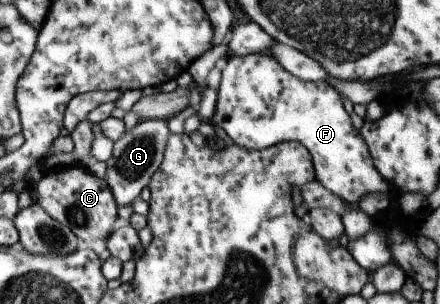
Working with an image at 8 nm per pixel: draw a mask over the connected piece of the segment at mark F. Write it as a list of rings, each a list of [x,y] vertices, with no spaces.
[[[249,54],[249,55],[230,55],[221,64],[221,81],[219,84],[219,89],[217,93],[217,102],[215,105],[215,112],[210,119],[212,124],[217,126],[221,126],[223,130],[227,131],[227,134],[236,142],[237,145],[241,145],[245,147],[247,150],[256,150],[260,151],[263,149],[269,149],[270,146],[279,145],[283,142],[287,141],[295,141],[299,142],[309,152],[309,156],[311,156],[311,164],[313,164],[314,170],[314,179],[331,192],[335,196],[339,197],[342,201],[347,203],[356,204],[358,200],[368,193],[381,194],[389,198],[391,193],[393,193],[392,187],[389,183],[380,176],[379,172],[375,170],[375,166],[373,166],[373,162],[371,160],[371,156],[369,156],[369,152],[367,150],[367,146],[365,146],[365,142],[363,142],[363,138],[361,138],[358,131],[353,128],[352,122],[350,121],[350,116],[343,109],[343,105],[341,105],[341,100],[339,94],[327,84],[325,81],[319,82],[307,82],[303,81],[300,78],[295,78],[295,75],[292,75],[290,71],[283,70],[282,65],[274,59],[271,55],[267,54]]]

